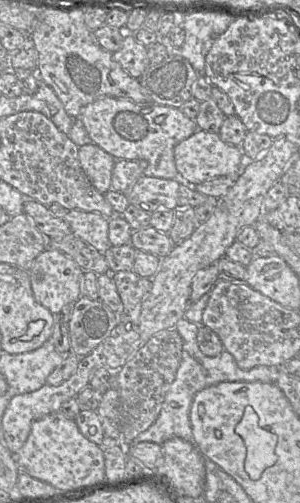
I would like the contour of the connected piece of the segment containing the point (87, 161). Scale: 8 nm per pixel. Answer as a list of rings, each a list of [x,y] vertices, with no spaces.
[[[94,143],[78,148],[80,166],[90,183],[101,194],[111,189],[112,171],[116,159]]]

